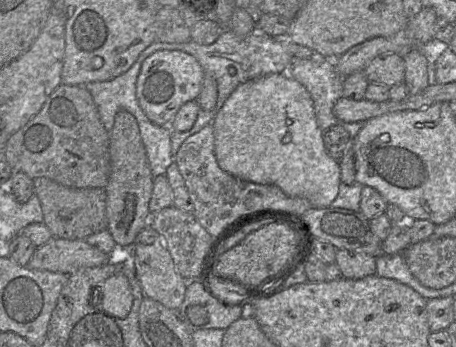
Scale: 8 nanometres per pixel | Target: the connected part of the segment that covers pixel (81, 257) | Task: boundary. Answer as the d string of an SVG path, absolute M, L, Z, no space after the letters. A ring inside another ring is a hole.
M53 237L37 247L28 266L32 269L71 274L80 268L107 263L108 254L85 239Z

